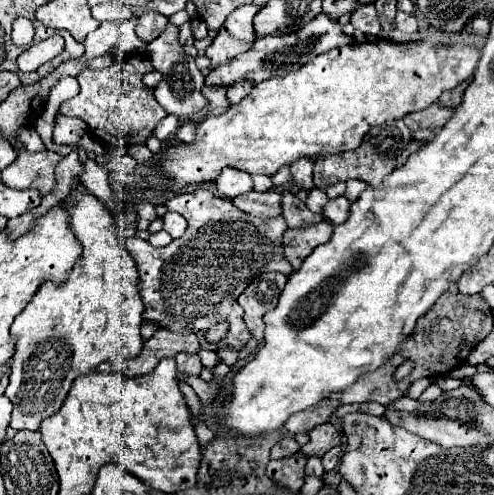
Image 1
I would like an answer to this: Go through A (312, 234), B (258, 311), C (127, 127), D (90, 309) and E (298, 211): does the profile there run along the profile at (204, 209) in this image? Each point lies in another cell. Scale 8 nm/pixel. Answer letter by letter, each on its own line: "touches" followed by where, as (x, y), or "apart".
A: touches (283, 251)
B: touches (245, 288)
C: apart
D: touches (137, 278)
E: touches (285, 221)

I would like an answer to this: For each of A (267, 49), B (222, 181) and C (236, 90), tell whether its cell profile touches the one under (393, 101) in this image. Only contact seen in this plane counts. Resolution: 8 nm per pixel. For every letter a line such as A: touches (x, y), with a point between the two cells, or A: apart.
A: touches (302, 65)
B: touches (232, 168)
C: touches (243, 98)

